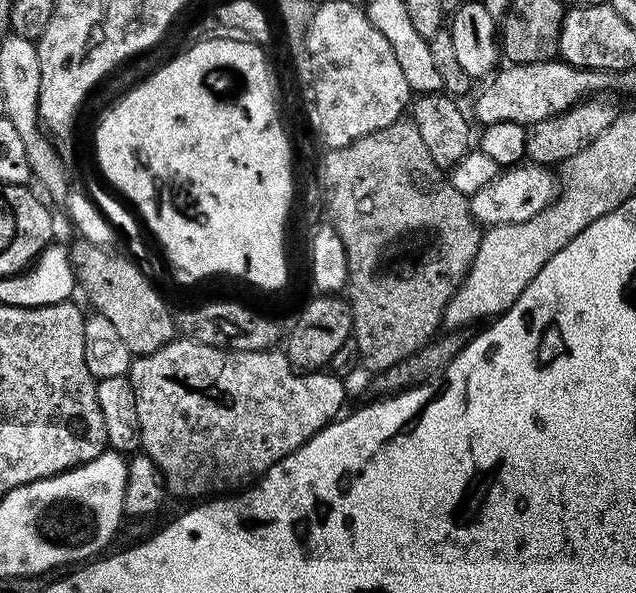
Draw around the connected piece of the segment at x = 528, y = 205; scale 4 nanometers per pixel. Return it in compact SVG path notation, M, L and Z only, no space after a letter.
M531 162L509 167L501 171L495 180L491 180L482 190L468 197L470 214L477 224L488 228L499 228L501 224L517 224L534 218L546 206L550 206L558 195L558 176L551 167Z

